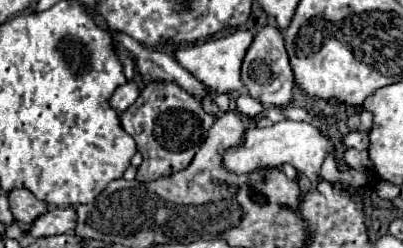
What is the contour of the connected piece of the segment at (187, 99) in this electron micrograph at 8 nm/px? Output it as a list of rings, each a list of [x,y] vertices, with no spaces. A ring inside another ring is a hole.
[[[151,81],[141,91],[141,97],[125,113],[121,113],[121,125],[135,139],[137,149],[145,161],[145,165],[137,167],[135,179],[147,183],[185,169],[195,157],[197,149],[207,139],[207,131],[211,129],[213,121],[215,117],[203,109],[201,101],[189,95],[177,83]],[[155,121],[157,121],[157,135],[155,135]]]

